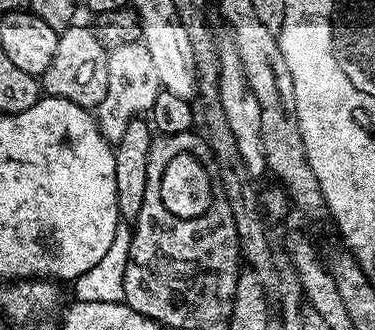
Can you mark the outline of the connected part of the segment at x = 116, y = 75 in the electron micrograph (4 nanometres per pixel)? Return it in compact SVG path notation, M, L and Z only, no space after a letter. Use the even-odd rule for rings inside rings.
M141 41L111 49L107 52L106 58L108 59L108 91L104 99L100 99L96 120L104 139L117 143L120 135L124 135L125 129L128 128L128 123L135 121L139 115L149 114L152 103L156 103L156 95L163 87L152 55Z

